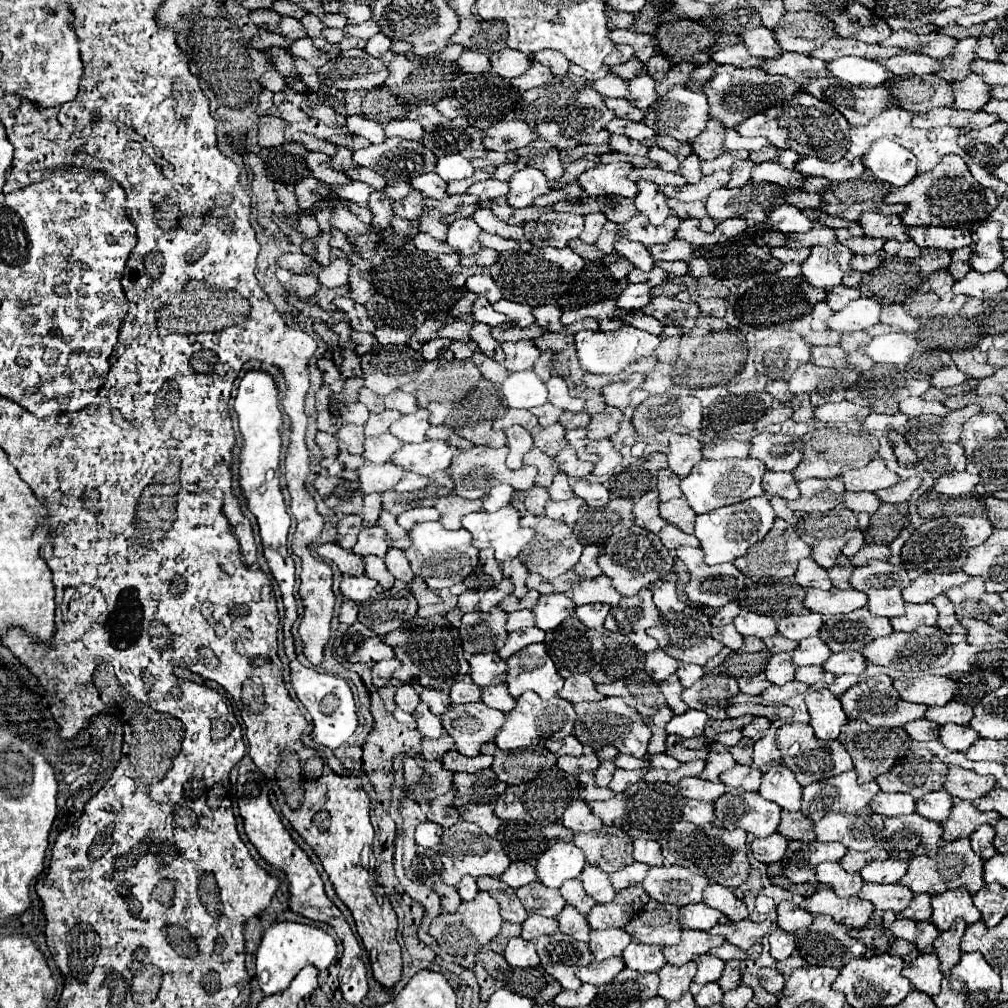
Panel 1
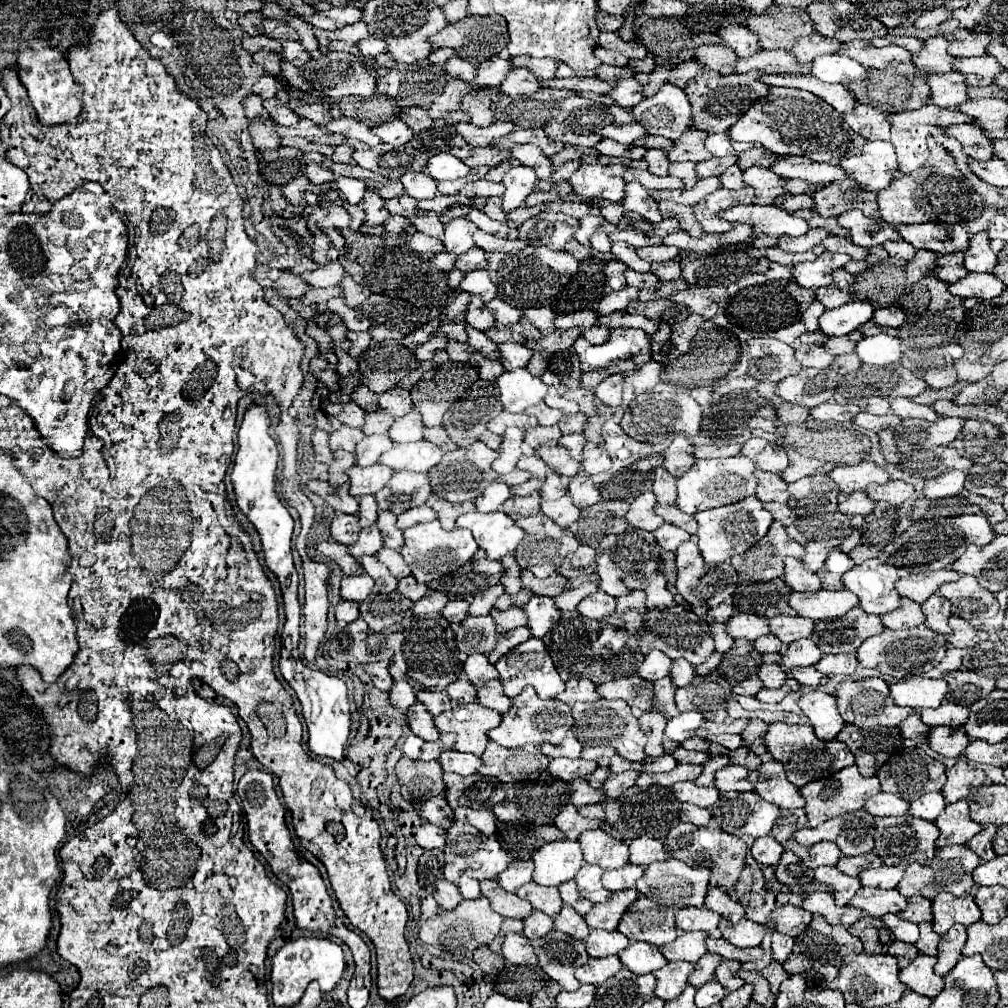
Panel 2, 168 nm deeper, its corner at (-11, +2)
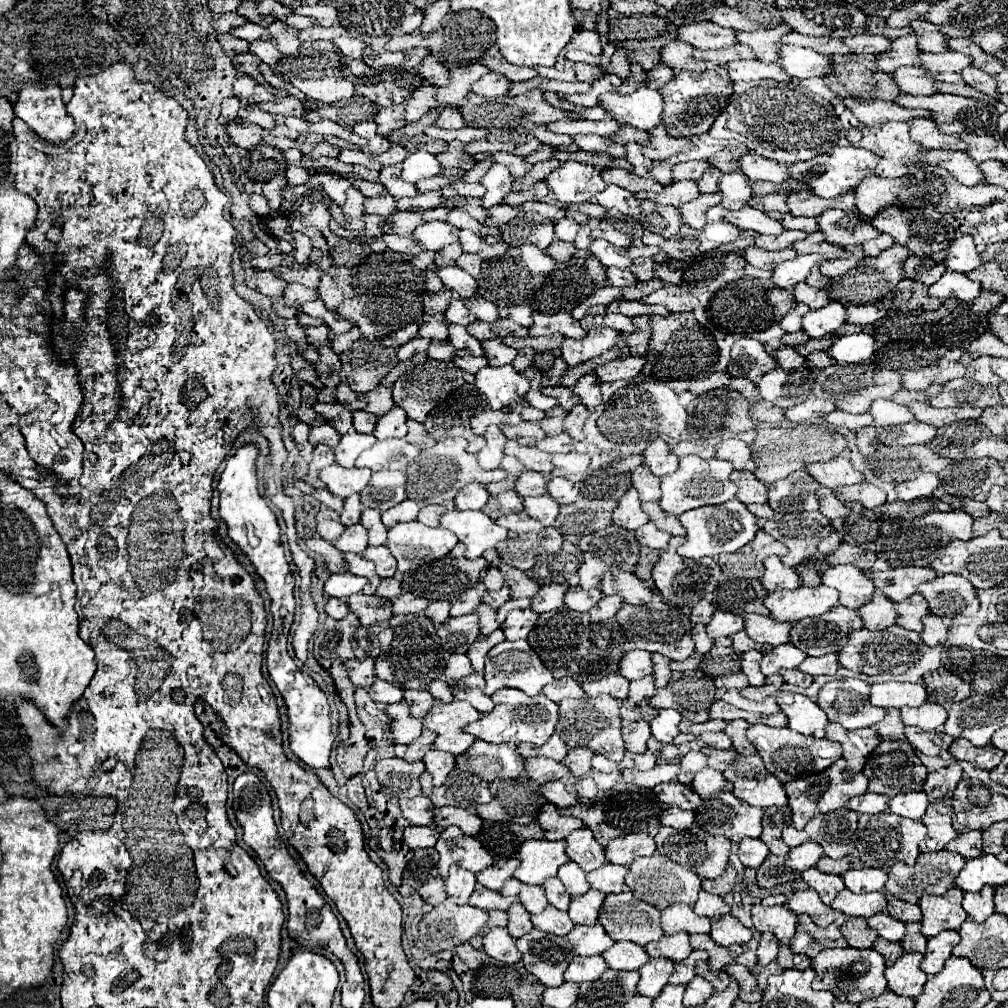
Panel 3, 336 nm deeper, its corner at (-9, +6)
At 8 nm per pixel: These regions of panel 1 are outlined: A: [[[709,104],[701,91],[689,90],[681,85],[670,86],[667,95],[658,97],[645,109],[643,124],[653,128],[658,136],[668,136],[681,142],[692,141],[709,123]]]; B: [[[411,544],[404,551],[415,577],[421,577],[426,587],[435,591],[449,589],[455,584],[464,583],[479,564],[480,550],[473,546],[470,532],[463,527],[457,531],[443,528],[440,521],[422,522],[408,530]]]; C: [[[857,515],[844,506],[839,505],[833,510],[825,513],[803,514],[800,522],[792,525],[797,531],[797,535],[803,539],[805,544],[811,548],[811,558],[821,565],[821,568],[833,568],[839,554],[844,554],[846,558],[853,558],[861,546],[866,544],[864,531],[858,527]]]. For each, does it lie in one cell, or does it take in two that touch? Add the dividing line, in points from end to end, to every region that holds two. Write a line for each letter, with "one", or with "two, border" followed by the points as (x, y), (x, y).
A: one
B: one
C: two, border (858, 527), (852, 532), (850, 538), (840, 550), (841, 552)

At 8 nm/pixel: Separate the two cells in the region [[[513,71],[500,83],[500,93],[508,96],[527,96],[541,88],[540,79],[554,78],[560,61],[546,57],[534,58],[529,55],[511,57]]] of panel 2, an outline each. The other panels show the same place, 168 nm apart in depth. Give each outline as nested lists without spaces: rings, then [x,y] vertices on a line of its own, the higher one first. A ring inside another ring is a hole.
[[[529,55],[511,57],[511,62],[515,68],[528,68],[539,79],[554,78],[559,64],[561,64],[554,58],[534,58]]]
[[[515,68],[500,83],[500,93],[508,96],[527,96],[535,94],[541,88],[540,79],[535,76],[528,68]]]

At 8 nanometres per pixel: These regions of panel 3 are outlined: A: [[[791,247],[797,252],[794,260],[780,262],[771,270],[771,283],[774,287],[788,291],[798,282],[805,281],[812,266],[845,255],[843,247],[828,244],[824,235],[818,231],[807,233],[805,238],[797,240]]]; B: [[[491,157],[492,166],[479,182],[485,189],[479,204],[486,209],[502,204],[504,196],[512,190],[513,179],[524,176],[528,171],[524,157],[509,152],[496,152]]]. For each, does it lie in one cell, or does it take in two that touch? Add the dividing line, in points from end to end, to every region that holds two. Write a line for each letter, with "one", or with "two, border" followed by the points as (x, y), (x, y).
A: two, border (797, 255), (819, 253), (825, 259)
B: two, border (493, 163), (501, 163), (513, 178)

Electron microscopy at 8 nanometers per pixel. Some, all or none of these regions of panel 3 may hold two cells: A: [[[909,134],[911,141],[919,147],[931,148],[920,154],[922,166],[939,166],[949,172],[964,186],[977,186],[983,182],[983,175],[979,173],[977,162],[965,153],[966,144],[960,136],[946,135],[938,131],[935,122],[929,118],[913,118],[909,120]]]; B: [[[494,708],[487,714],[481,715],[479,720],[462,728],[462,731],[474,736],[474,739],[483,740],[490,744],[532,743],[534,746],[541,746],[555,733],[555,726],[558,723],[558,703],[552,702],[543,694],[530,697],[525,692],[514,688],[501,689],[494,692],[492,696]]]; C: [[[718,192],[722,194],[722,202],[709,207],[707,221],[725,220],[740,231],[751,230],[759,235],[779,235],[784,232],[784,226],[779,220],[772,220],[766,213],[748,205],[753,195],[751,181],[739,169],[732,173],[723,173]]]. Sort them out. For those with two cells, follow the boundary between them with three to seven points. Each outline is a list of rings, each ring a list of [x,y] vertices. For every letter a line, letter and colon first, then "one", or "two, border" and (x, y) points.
A: two, border (934, 149), (949, 149), (964, 151)
B: one
C: two, border (718, 205), (732, 210), (747, 205)

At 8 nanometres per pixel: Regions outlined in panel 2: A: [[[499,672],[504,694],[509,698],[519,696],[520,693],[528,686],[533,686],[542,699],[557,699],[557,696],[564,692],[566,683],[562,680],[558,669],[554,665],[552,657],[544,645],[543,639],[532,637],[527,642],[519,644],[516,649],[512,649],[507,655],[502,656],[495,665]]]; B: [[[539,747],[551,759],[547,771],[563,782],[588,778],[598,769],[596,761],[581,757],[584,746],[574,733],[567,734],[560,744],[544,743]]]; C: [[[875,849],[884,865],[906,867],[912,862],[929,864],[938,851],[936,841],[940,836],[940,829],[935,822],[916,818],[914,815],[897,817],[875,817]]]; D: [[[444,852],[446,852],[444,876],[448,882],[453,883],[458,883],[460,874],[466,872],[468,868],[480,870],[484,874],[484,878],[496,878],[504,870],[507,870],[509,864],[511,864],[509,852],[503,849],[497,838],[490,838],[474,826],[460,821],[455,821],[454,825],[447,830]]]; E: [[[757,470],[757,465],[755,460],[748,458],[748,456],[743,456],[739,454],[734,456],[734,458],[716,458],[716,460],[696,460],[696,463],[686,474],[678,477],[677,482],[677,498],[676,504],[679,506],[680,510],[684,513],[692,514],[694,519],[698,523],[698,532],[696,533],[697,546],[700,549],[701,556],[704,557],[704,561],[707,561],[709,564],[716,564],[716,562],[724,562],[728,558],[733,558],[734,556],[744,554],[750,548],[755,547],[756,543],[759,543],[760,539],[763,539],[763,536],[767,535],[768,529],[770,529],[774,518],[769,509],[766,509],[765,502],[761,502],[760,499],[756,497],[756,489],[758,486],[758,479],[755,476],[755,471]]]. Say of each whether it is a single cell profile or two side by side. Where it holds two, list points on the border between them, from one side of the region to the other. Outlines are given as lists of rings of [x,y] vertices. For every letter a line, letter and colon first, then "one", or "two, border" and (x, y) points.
A: one
B: two, border (580, 757), (556, 756), (551, 759)
C: one
D: one
E: two, border (754, 495), (719, 507), (703, 509), (692, 514)

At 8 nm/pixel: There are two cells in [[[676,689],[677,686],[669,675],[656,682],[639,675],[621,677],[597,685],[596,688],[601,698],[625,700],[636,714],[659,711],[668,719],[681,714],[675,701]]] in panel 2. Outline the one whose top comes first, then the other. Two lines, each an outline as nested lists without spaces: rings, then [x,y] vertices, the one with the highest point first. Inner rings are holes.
[[[639,675],[604,682],[597,685],[596,690],[601,698],[625,700],[636,714],[655,708],[654,684]]]
[[[668,675],[665,678],[653,682],[655,708],[653,711],[659,711],[670,719],[681,714],[681,709],[676,704],[675,693],[677,686],[674,685],[672,678]]]

